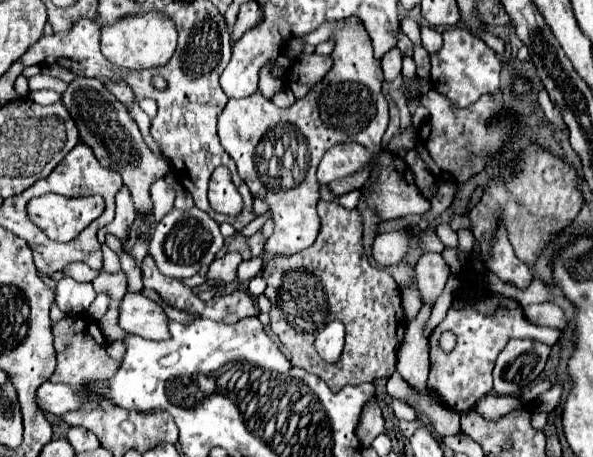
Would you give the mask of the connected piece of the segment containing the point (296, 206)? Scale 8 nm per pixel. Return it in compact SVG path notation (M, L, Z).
M346 20L346 24L322 24L318 30L300 40L304 40L306 44L334 42L334 66L328 76L324 76L324 80L320 80L308 92L308 96L296 100L296 104L290 108L276 108L272 100L266 100L260 92L254 92L248 98L228 100L226 108L218 116L218 136L222 148L228 152L230 158L234 158L238 174L248 184L252 196L256 200L264 200L270 206L274 232L264 244L266 254L296 254L316 240L320 230L320 220L316 214L316 204L320 198L316 168L324 152L338 142L358 142L370 152L378 152L382 134L388 126L388 102L380 92L384 80L382 66L380 60L374 60L370 36L366 36L366 28L362 28L358 20Z

